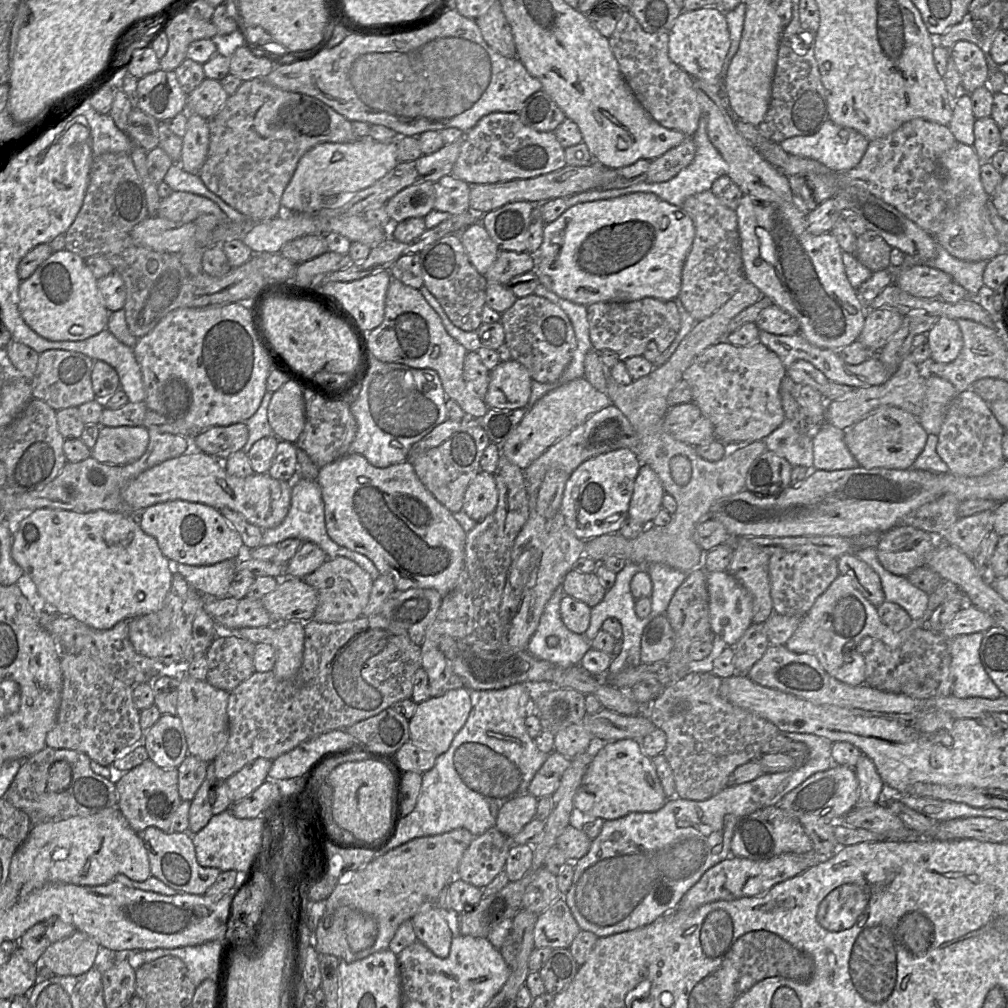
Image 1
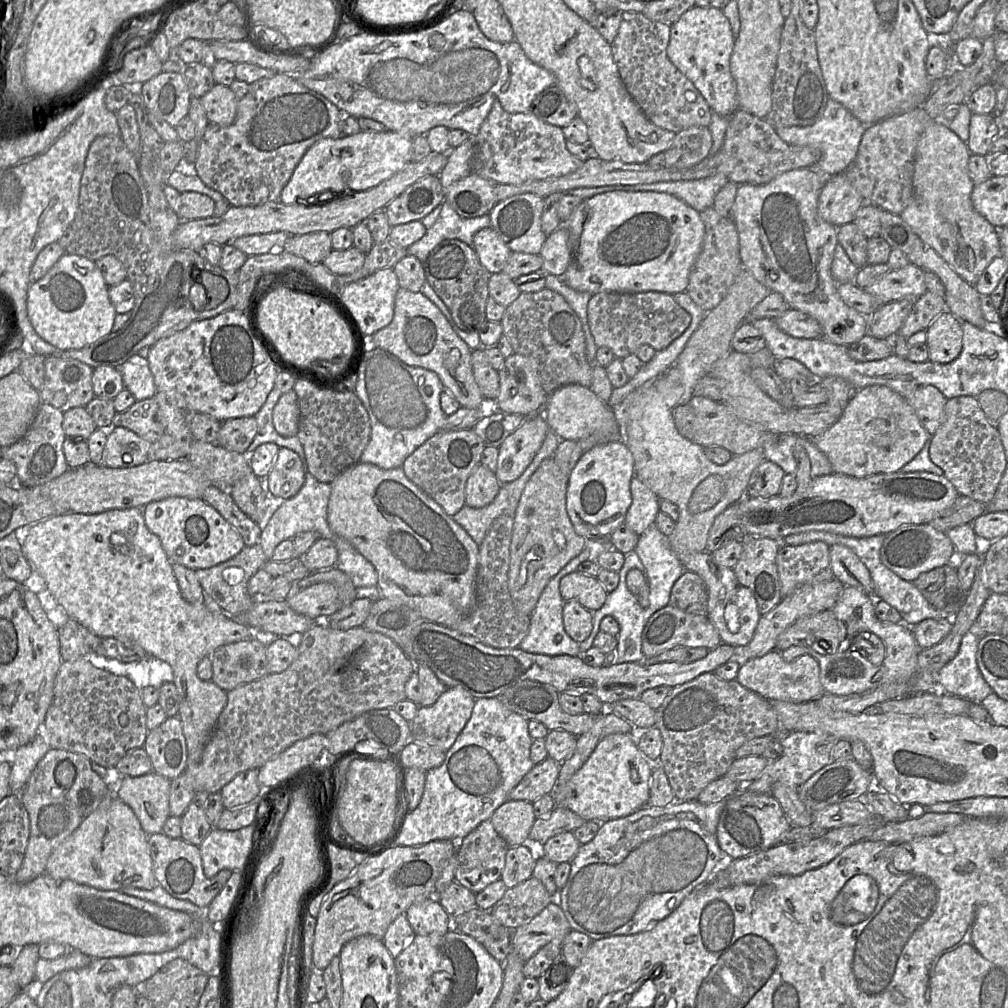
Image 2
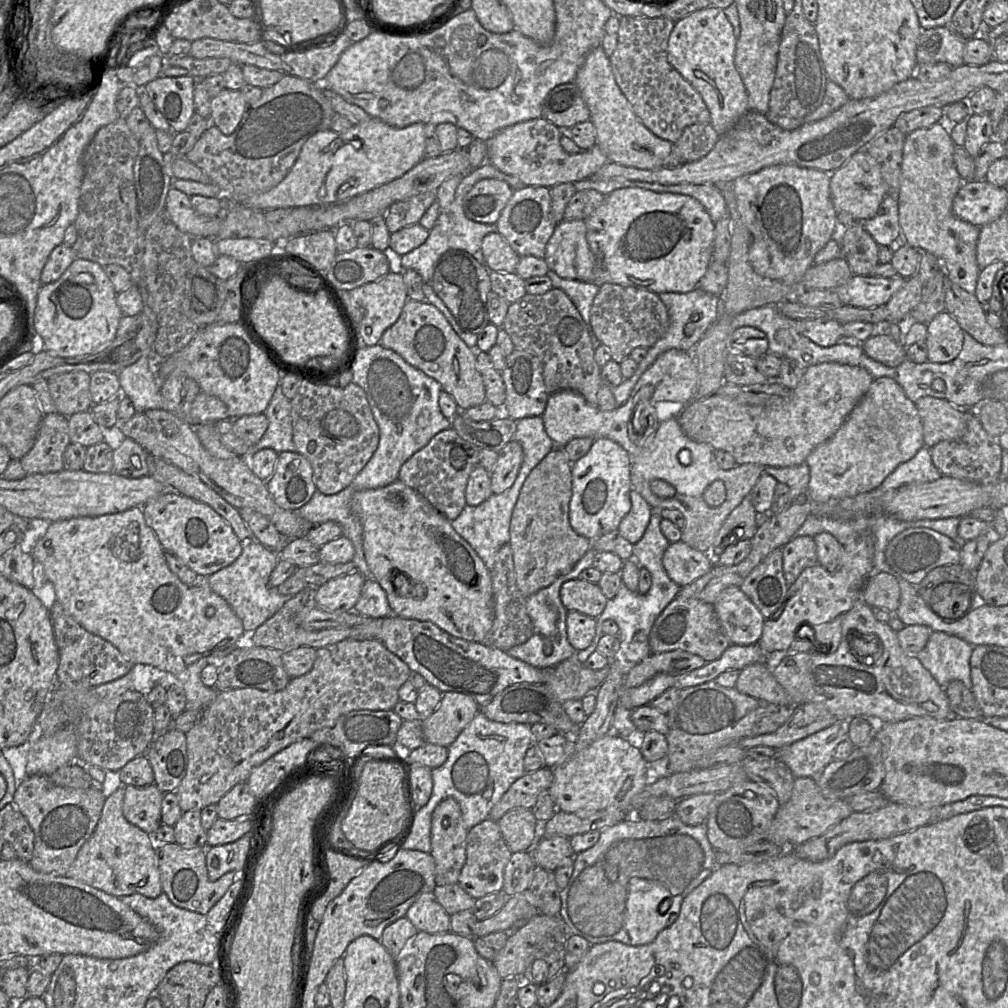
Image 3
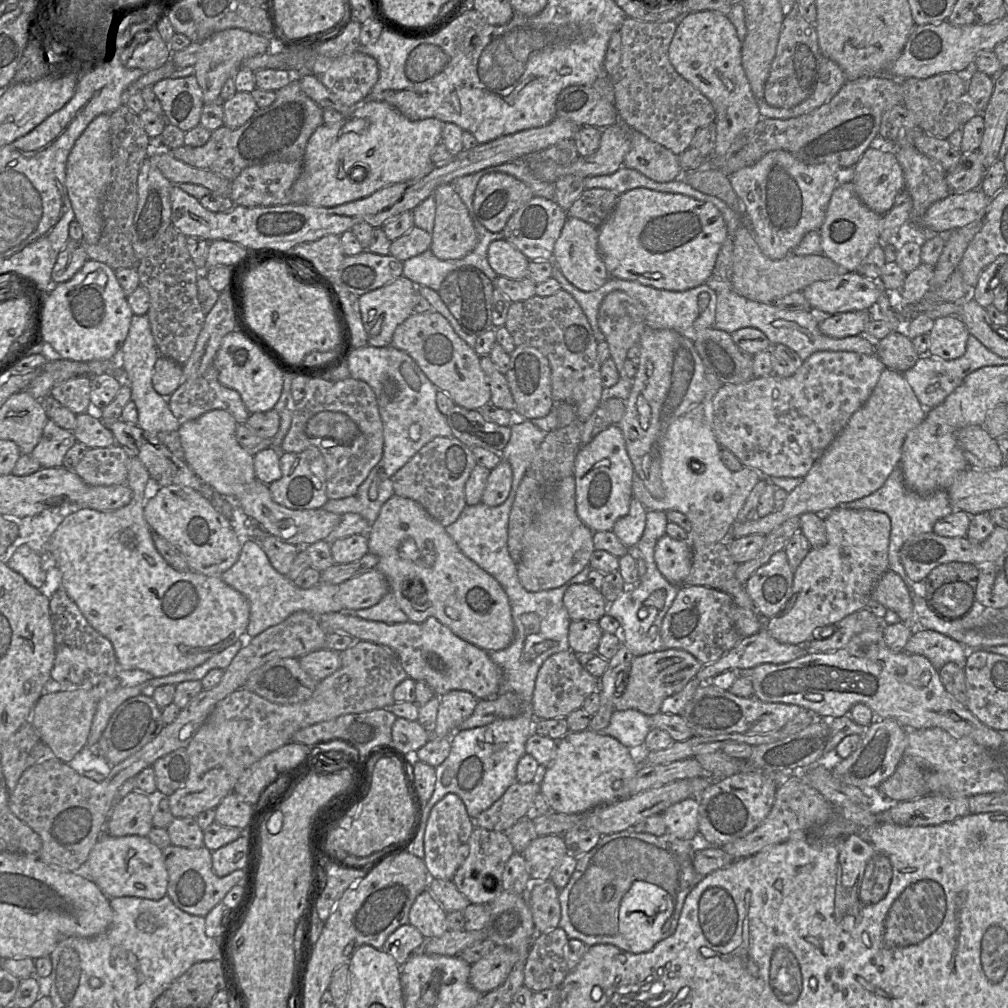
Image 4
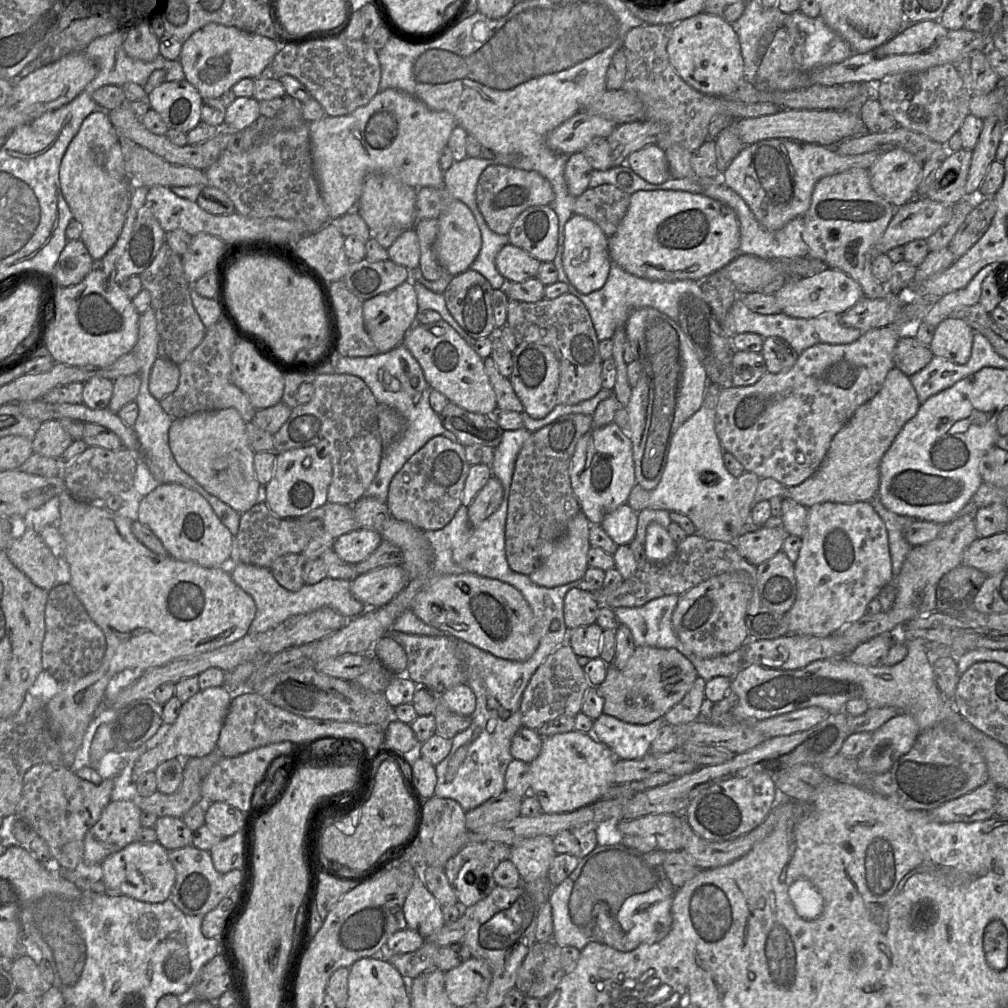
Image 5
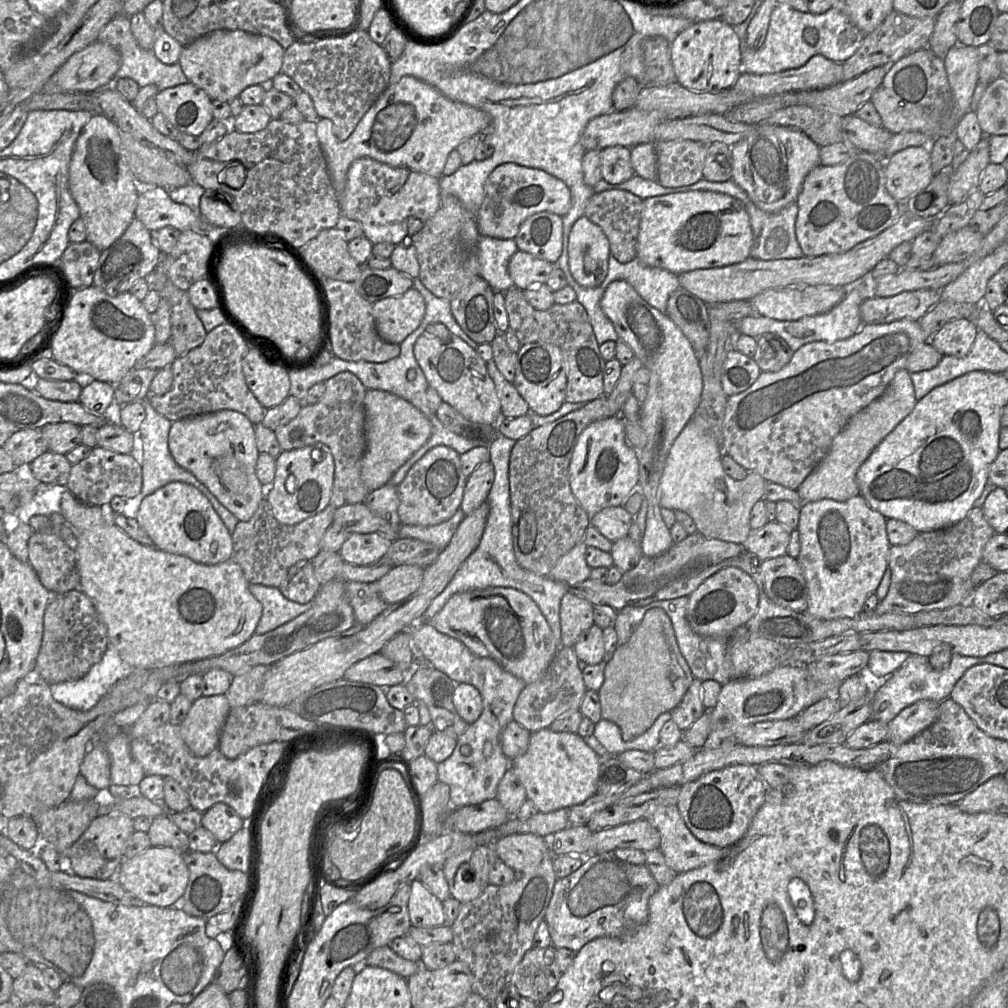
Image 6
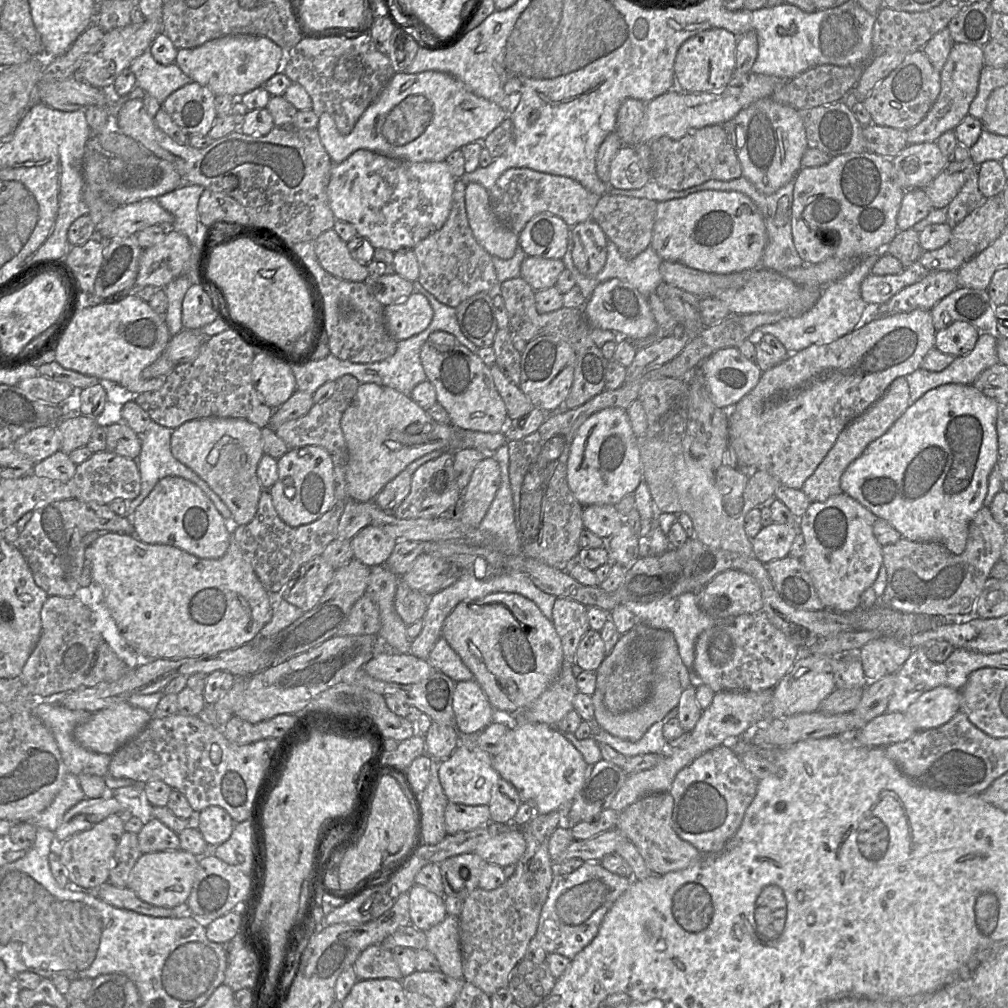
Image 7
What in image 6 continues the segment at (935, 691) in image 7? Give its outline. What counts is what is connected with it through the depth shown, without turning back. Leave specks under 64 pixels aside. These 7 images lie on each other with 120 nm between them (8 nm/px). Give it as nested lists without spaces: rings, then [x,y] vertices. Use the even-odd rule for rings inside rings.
[[[920,700],[904,708],[888,724],[886,741],[896,745],[903,744],[932,725],[937,719],[939,703]]]

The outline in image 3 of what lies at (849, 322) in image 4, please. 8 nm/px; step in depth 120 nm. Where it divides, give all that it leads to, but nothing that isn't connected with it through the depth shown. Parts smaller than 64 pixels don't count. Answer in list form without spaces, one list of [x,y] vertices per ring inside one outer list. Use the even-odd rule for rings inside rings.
[[[834,319],[797,320],[796,329],[820,346],[832,346],[843,338],[843,324]]]

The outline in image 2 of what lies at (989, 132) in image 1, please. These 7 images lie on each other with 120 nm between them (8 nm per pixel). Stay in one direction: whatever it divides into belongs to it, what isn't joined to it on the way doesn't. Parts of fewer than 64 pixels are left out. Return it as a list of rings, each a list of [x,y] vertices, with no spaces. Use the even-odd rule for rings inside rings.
[[[972,113],[969,125],[968,149],[972,154],[988,156],[996,137],[1003,132],[995,114]]]

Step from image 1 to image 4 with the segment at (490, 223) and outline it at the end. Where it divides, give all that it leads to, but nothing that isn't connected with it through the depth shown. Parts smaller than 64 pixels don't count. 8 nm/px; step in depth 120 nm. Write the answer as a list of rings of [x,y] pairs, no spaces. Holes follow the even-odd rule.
[[[533,196],[507,221],[504,239],[517,248],[530,261],[553,261],[553,250],[567,219],[564,211],[554,200]]]

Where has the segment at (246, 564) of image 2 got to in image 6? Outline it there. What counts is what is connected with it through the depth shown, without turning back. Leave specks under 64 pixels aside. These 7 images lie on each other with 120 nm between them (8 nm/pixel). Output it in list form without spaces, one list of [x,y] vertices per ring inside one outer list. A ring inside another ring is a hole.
[[[345,581],[345,588],[357,624],[369,624],[388,606],[379,597],[374,583]],[[249,583],[249,591],[261,603],[262,615],[256,634],[265,634],[294,619],[312,607],[314,601],[300,604],[288,600],[279,588]]]

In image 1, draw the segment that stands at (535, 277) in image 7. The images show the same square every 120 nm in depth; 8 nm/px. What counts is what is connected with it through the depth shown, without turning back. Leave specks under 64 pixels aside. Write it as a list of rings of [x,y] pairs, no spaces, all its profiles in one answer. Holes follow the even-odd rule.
[[[475,223],[458,234],[470,263],[479,274],[485,275],[497,258],[498,245],[481,223]]]

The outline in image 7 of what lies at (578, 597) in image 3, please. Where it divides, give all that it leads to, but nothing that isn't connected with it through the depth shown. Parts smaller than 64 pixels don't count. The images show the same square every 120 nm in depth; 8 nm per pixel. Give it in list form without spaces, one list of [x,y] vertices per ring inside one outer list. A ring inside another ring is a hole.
[[[557,598],[551,621],[561,639],[564,661],[574,664],[578,645],[590,630],[587,607],[571,599]]]

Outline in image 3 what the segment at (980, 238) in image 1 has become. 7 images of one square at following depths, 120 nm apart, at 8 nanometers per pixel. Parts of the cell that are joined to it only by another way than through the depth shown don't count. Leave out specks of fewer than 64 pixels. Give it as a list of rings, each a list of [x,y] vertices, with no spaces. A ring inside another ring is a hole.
[[[944,119],[906,135],[898,195],[899,243],[936,256],[950,281],[974,294],[981,271],[976,259],[980,227],[959,219],[952,211],[953,200],[963,184],[954,163],[954,149],[955,144]]]

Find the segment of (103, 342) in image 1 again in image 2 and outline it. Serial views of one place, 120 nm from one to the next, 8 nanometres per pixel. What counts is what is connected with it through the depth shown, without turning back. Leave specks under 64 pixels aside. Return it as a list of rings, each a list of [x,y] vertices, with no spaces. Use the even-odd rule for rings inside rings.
[[[134,355],[116,369],[122,375],[125,389],[136,401],[155,397],[156,385],[146,358]]]

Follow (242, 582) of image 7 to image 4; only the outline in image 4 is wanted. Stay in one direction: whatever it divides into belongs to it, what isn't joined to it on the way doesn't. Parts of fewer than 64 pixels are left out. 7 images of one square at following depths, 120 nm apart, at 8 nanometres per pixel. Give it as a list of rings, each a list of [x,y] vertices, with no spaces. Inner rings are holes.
[[[129,456],[126,484],[132,491],[130,502],[113,511],[81,508],[68,514],[50,536],[47,543],[47,552],[54,558],[62,573],[61,588],[76,603],[88,623],[111,642],[120,669],[140,669],[154,677],[162,677],[192,669],[205,662],[212,655],[232,645],[247,629],[250,617],[250,604],[244,595],[227,585],[219,576],[207,576],[192,570],[178,571],[164,560],[154,545],[153,531],[143,514],[145,503],[144,488],[149,477],[147,469],[140,460]],[[95,688],[62,689],[43,693],[38,699],[30,722],[50,747],[54,758],[69,763],[86,745],[98,701],[98,689]]]

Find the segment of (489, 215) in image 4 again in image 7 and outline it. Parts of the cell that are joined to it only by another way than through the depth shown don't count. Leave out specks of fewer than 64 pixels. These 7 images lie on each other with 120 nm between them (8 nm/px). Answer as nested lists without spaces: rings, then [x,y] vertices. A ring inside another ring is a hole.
[[[510,168],[490,190],[490,204],[498,222],[519,234],[536,215],[548,213],[562,219],[567,226],[592,220],[593,210],[600,197],[590,193],[573,179],[545,174],[527,168]]]

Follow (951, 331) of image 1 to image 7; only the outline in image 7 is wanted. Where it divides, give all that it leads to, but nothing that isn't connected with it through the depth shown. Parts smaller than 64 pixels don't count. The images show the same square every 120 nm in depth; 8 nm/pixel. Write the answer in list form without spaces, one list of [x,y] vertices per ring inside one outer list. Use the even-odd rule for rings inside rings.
[[[956,321],[936,332],[934,347],[944,354],[954,357],[964,356],[974,349],[980,333],[971,324]]]

